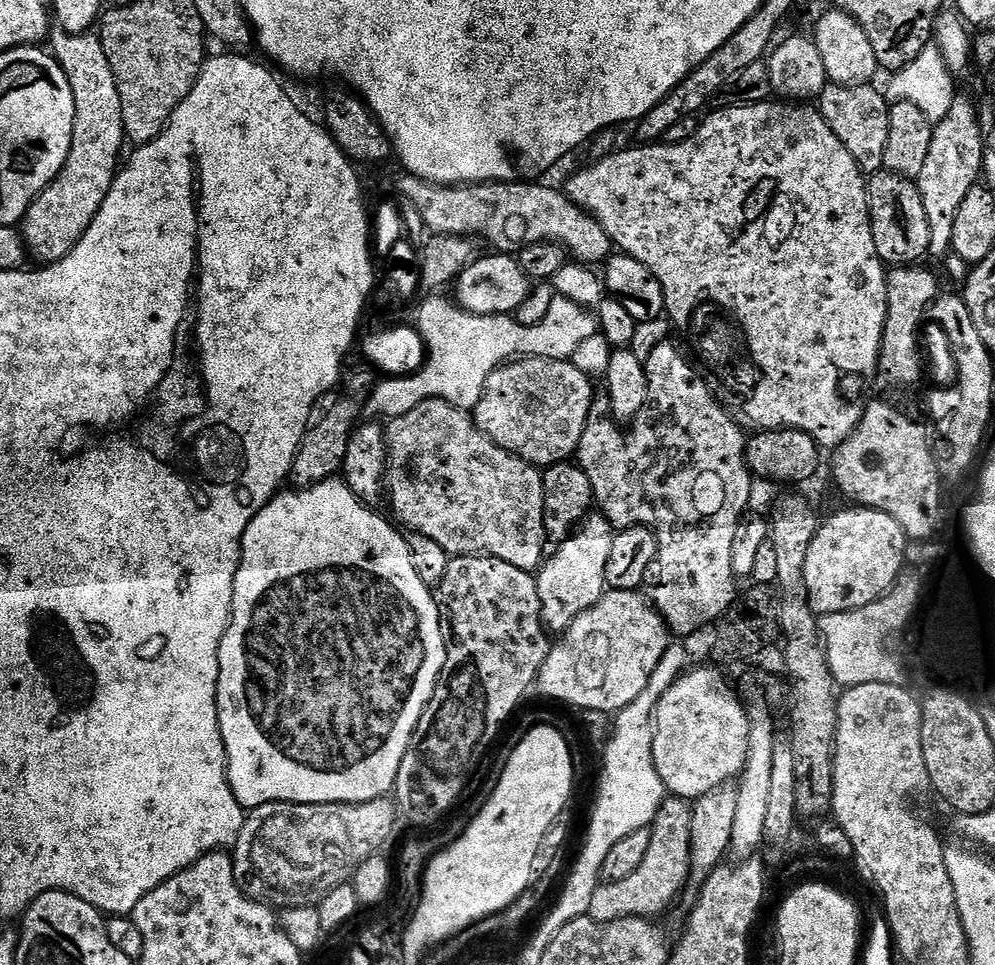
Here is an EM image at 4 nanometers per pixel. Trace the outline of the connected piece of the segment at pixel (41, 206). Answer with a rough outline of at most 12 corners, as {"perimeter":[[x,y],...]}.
{"perimeter":[[53,31],[74,94],[62,170],[22,221],[57,264],[90,230],[126,147],[99,35]]}

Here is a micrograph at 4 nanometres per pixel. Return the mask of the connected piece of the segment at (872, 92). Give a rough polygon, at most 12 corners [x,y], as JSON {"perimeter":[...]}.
{"perimeter":[[829,82],[818,111],[861,172],[885,171],[890,101]]}

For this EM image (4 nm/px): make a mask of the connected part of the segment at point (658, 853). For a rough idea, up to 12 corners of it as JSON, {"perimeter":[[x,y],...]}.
{"perimeter":[[665,799],[650,850],[601,883],[591,920],[660,918],[689,883],[689,801]]}

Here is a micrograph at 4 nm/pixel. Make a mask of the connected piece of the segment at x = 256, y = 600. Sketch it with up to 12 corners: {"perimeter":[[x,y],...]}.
{"perimeter":[[331,478],[240,544],[216,709],[263,804],[395,789],[444,672],[408,541]]}

